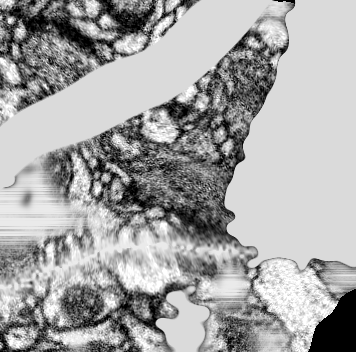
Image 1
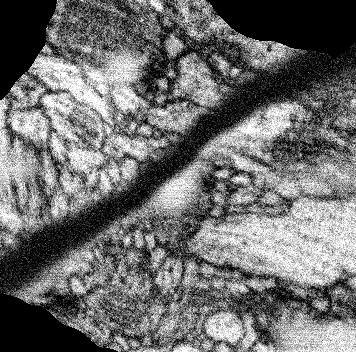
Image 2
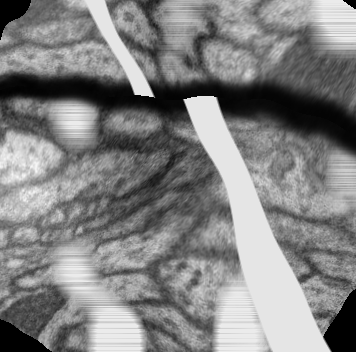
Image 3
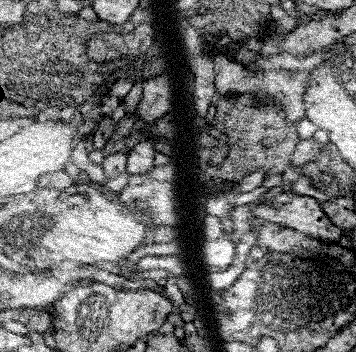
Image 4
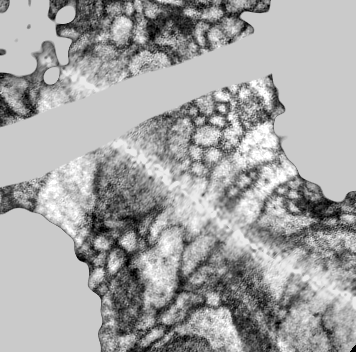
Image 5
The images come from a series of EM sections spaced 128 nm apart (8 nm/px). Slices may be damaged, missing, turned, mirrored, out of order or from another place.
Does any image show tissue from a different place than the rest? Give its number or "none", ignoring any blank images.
3

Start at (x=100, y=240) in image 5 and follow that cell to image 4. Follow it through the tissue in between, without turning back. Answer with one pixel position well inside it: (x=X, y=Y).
(x=113, y=165)

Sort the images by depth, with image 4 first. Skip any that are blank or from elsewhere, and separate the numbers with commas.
4, 1, 2, 5

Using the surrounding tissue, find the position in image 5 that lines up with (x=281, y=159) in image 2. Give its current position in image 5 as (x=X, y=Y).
(x=118, y=300)

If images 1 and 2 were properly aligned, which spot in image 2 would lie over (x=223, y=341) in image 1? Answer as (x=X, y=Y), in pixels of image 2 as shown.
(x=305, y=125)

